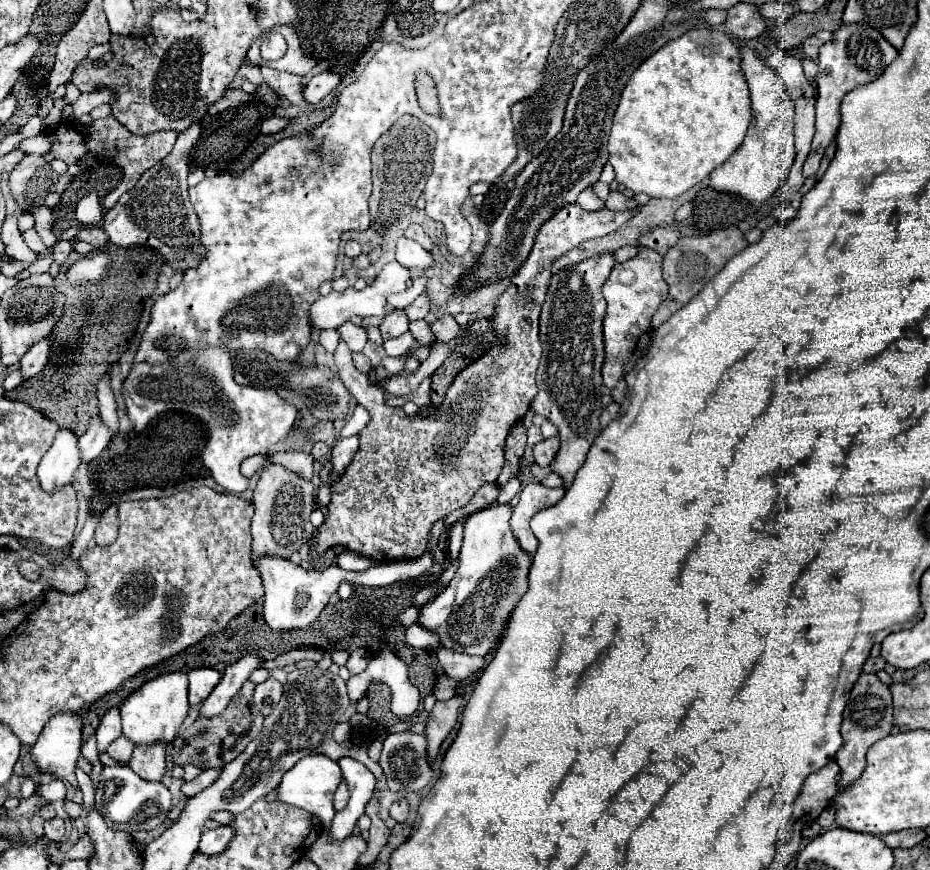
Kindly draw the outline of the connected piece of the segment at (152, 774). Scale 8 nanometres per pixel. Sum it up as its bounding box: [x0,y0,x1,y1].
[129,745,165,781]

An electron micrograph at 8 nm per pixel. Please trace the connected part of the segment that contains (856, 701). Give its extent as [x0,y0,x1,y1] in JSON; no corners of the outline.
[835,673,893,791]

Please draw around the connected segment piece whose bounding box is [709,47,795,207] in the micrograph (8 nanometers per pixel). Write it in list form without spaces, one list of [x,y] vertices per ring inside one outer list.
[[[741,47],[741,57],[743,57],[741,69],[747,77],[749,91],[751,91],[753,119],[751,119],[751,127],[745,135],[745,141],[741,143],[737,153],[733,153],[729,157],[729,161],[725,161],[725,165],[717,167],[709,175],[709,181],[711,181],[709,185],[715,191],[737,195],[739,199],[757,207],[765,199],[769,199],[779,189],[779,185],[785,183],[785,179],[791,171],[791,165],[795,161],[793,101],[791,101],[785,85],[781,85],[781,79],[777,77],[777,73],[773,73],[773,69],[765,67],[765,63],[757,57],[755,51],[751,51],[749,47]]]

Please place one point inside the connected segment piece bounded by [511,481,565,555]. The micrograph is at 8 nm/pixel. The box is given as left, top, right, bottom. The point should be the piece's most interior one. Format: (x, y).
(535, 496)

